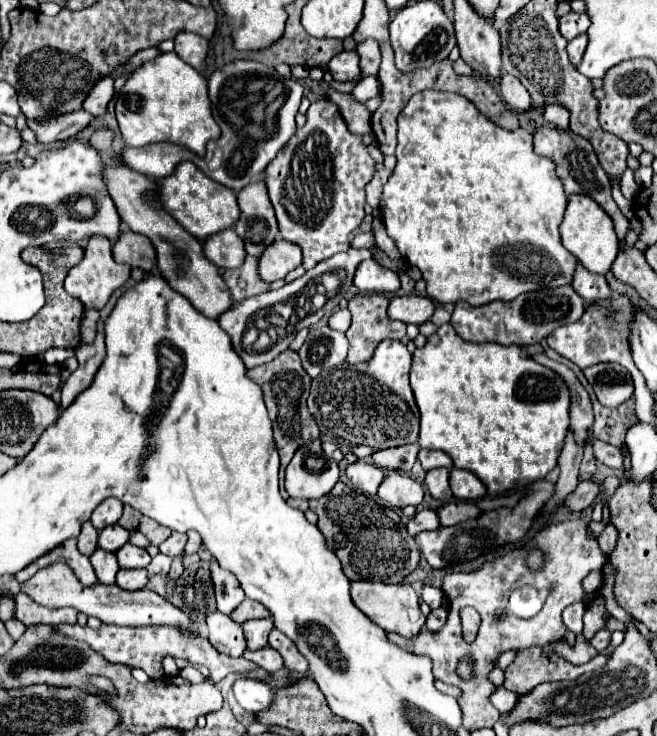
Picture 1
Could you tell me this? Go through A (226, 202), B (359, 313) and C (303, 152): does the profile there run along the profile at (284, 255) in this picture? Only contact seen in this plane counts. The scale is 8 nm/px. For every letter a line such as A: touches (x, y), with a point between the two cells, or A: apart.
A: apart
B: apart
C: touches (296, 244)

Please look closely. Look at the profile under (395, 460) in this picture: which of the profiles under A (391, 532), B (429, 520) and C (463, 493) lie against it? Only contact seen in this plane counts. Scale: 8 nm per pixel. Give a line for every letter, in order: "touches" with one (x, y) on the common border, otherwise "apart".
A: apart
B: apart
C: apart

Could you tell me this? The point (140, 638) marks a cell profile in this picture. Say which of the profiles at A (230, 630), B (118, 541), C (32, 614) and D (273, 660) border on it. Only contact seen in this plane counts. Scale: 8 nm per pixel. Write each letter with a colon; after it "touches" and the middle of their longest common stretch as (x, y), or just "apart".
A: touches (219, 651)
B: apart
C: touches (67, 624)
D: touches (250, 661)

